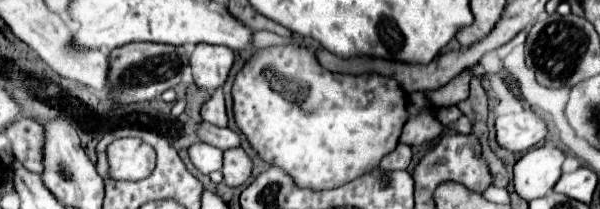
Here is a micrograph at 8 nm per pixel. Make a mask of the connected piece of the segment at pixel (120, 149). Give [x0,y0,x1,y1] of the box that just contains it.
[107,138,155,181]

